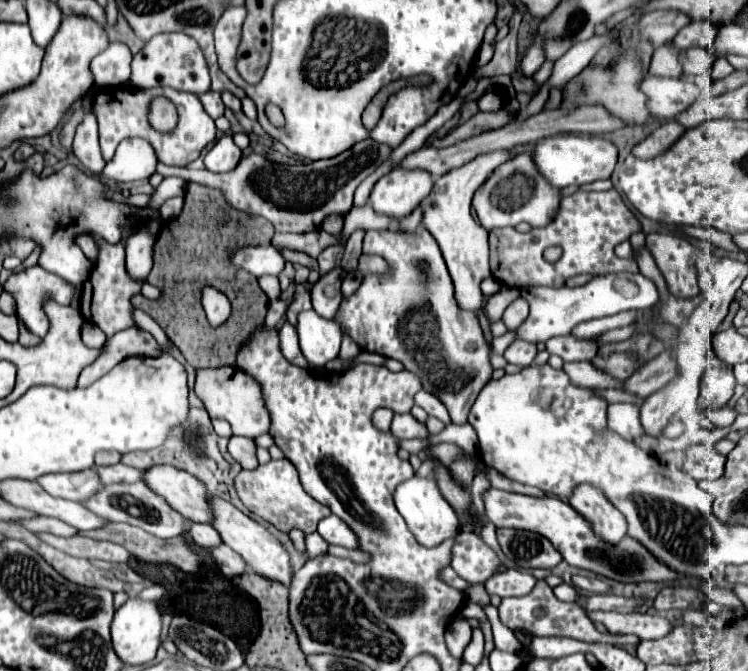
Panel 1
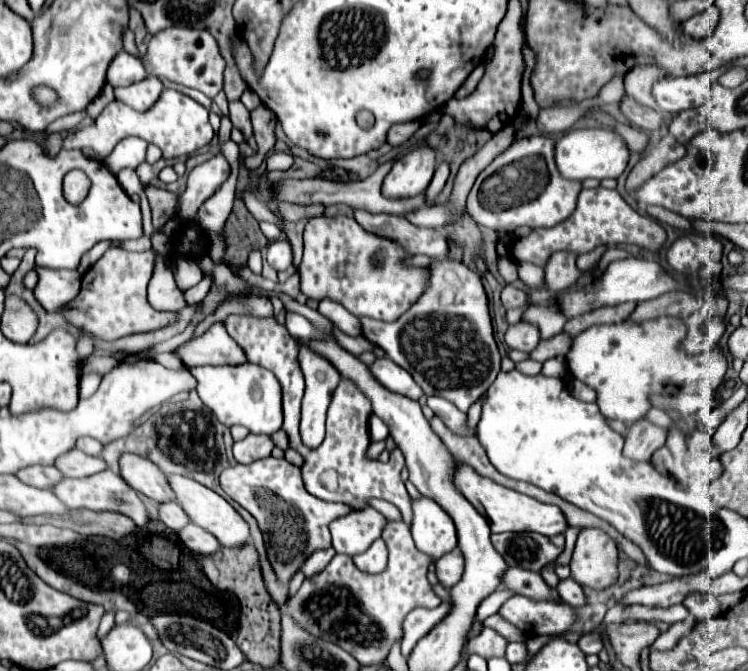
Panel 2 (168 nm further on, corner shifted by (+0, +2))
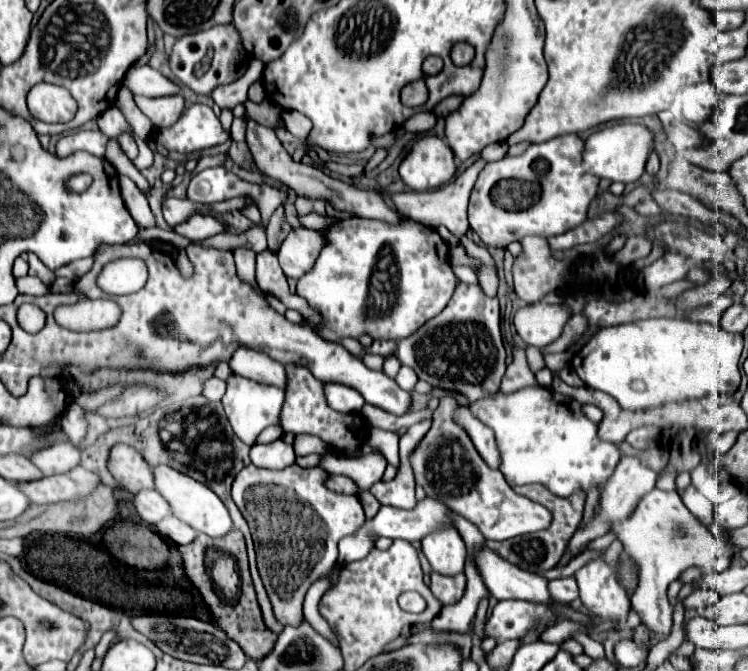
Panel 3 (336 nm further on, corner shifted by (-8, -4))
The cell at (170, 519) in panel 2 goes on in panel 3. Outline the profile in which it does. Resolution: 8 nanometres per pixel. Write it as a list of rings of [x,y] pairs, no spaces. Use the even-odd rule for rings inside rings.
[[[145,490],[141,494],[135,496],[135,508],[139,512],[139,516],[147,522],[147,524],[157,524],[163,518],[171,516],[171,508],[167,504],[167,500],[155,492],[155,490]]]

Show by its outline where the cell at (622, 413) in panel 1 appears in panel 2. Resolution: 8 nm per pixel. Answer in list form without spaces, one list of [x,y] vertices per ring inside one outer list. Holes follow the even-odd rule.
[[[659,316],[649,322],[641,322],[641,326],[637,326],[637,322],[629,322],[629,318],[617,324],[591,326],[573,340],[571,350],[565,356],[567,368],[573,374],[573,378],[585,382],[597,392],[597,406],[601,414],[605,414],[605,418],[613,418],[619,422],[635,422],[637,418],[643,418],[651,410],[649,400],[651,384],[659,384],[655,382],[655,378],[669,378],[669,384],[675,384],[675,392],[679,392],[687,382],[691,382],[691,386],[695,386],[697,390],[711,390],[711,398],[715,396],[717,400],[719,398],[717,390],[721,388],[727,372],[727,358],[719,346],[713,346],[701,354],[685,354],[681,350],[685,334],[687,326],[677,316]]]

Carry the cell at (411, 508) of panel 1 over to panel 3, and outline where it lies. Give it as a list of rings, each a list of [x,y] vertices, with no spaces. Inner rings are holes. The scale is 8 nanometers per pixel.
[[[443,524],[435,532],[427,534],[423,540],[423,554],[427,556],[431,568],[445,576],[455,576],[457,572],[463,572],[465,564],[465,542],[461,540],[459,532]]]

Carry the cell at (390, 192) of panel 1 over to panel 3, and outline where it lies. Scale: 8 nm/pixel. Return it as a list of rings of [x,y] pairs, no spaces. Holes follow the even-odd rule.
[[[437,136],[421,138],[399,166],[405,186],[415,192],[439,188],[455,174],[455,156],[451,148]]]

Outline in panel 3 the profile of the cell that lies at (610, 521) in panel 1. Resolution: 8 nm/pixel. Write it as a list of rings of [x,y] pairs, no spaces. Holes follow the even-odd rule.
[[[603,556],[589,560],[577,570],[579,598],[591,616],[601,616],[605,620],[623,620],[627,616],[631,602],[617,578],[615,568],[607,564]]]

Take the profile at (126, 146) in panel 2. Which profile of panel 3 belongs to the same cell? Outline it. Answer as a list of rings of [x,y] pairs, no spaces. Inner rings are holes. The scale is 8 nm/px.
[[[121,134],[119,136],[119,146],[121,146],[121,150],[127,154],[127,158],[129,160],[135,160],[137,158],[137,144],[135,144],[135,140],[133,140],[133,136],[131,134]]]

